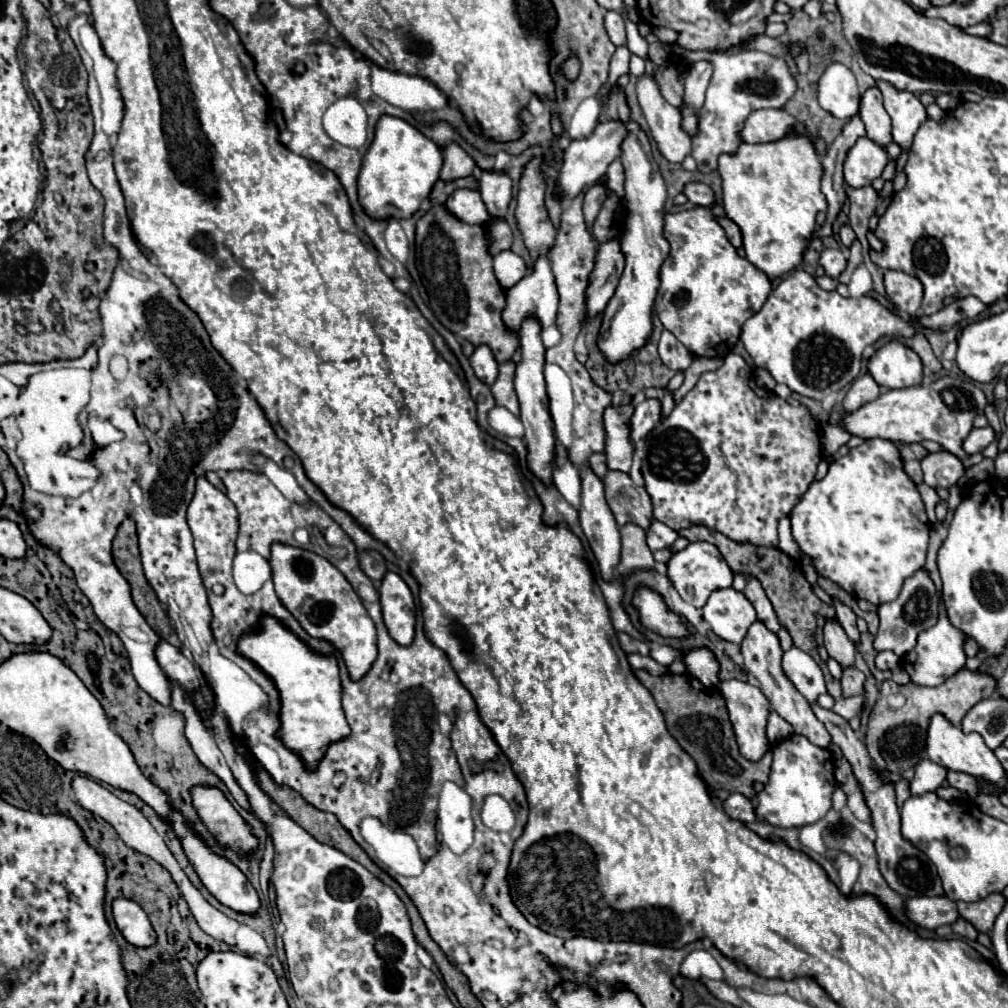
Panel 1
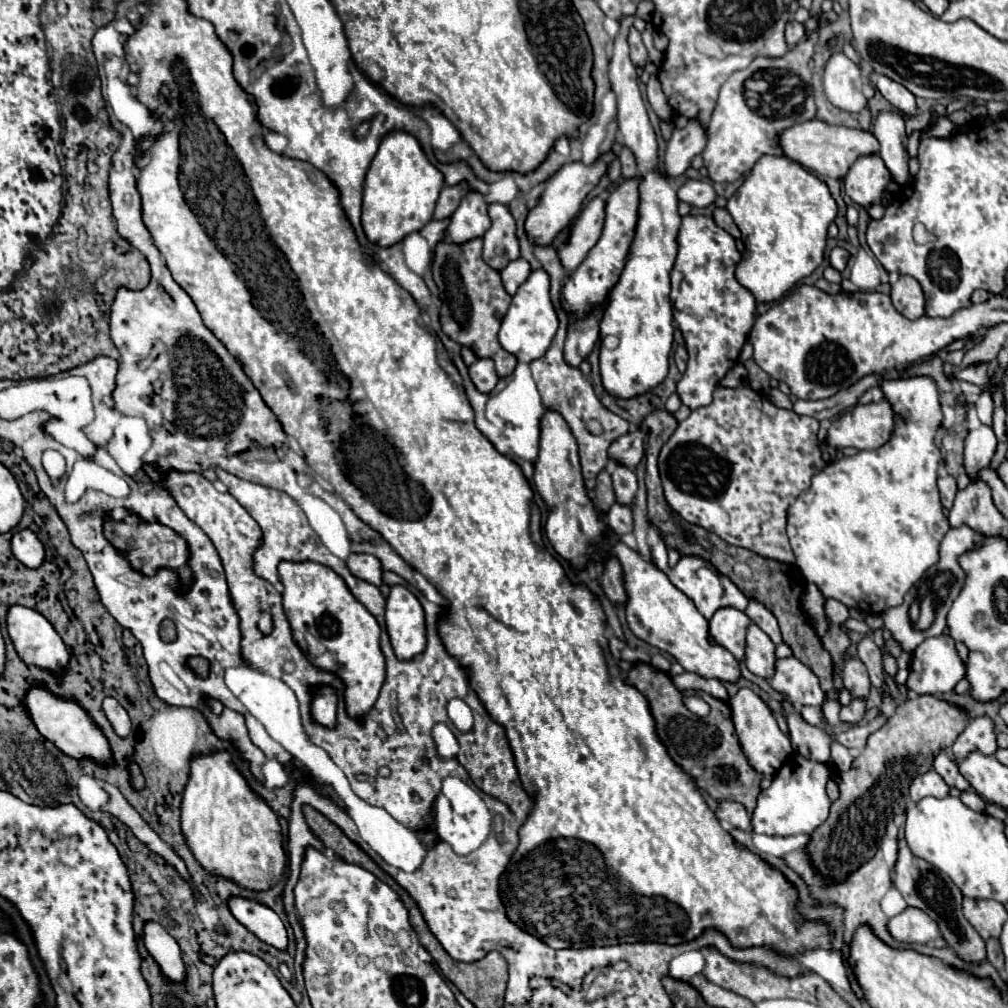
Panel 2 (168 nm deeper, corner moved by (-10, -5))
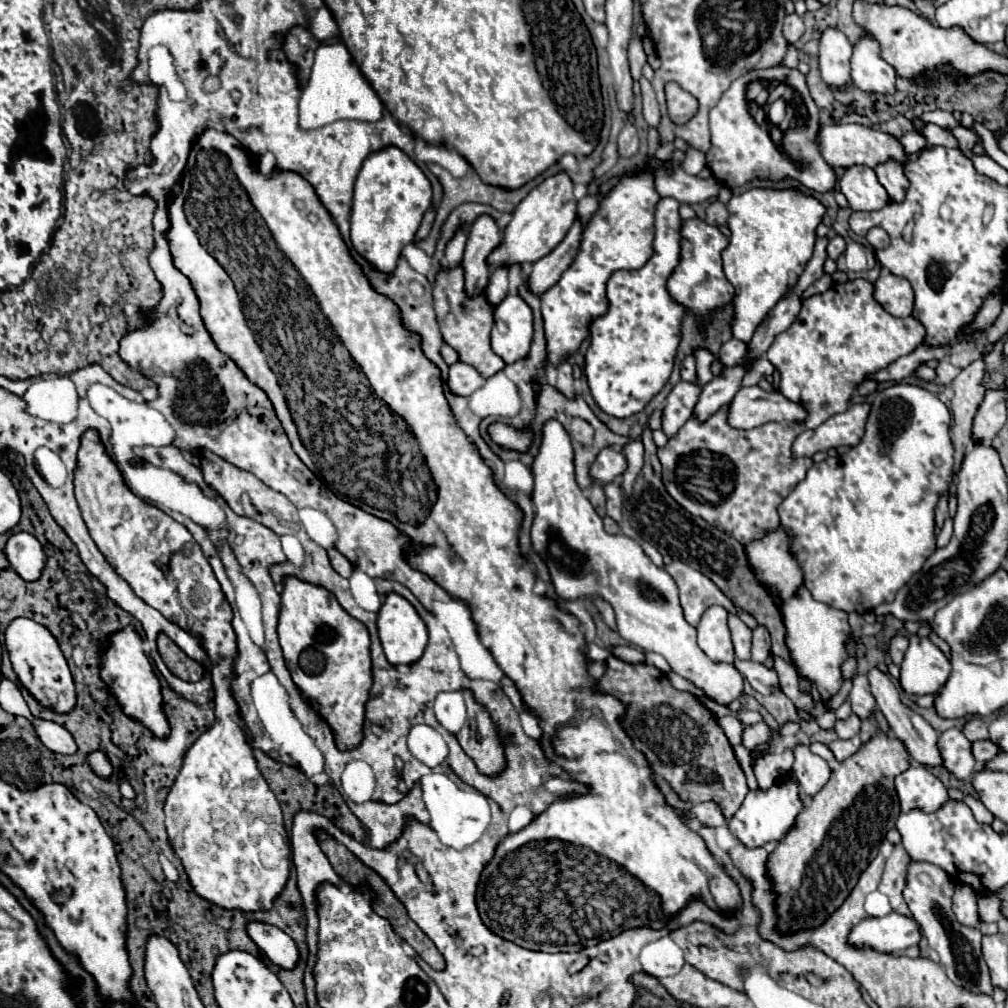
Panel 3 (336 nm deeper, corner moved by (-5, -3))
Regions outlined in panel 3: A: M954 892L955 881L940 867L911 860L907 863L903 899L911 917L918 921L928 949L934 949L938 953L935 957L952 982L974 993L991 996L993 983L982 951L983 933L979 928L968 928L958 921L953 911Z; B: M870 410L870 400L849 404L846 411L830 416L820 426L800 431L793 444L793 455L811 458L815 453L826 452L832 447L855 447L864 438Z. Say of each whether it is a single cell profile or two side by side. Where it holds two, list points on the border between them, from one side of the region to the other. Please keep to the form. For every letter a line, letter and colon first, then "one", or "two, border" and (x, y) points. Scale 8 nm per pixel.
A: one
B: one

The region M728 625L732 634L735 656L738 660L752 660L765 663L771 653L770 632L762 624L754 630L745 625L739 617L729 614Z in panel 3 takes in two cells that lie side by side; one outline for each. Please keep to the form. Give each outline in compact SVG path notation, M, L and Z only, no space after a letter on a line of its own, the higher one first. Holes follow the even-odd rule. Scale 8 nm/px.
M729 614L728 625L732 634L735 656L738 660L751 660L753 633L739 617Z
M756 624L752 630L752 650L751 660L757 663L765 663L766 658L771 653L771 636L770 632L762 624Z

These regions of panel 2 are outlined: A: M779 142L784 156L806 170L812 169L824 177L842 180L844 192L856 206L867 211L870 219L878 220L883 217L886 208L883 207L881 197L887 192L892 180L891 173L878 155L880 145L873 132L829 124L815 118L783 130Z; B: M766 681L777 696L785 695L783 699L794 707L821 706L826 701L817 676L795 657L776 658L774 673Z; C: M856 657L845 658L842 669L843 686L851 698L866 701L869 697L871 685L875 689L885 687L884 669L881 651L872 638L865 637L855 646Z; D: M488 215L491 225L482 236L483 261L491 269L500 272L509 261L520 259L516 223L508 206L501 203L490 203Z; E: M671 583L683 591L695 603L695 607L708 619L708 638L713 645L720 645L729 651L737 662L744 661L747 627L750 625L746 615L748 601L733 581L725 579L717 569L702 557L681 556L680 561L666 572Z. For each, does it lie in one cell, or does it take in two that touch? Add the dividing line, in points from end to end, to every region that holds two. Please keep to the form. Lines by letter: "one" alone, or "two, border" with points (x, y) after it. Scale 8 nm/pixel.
A: two, border (877, 154), (859, 156), (847, 169), (842, 180)
B: one
C: two, border (856, 657), (864, 665), (869, 681), (872, 684)
D: one
E: two, border (745, 612), (731, 606), (722, 606), (710, 619)

